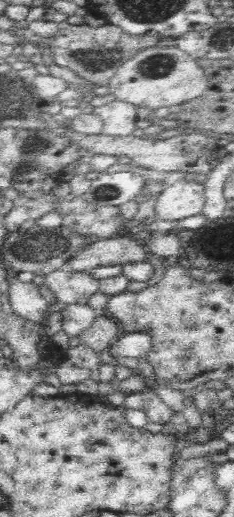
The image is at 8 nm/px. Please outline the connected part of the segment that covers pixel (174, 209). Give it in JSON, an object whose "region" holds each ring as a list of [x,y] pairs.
{"region":[[[190,178],[166,186],[155,204],[156,219],[178,221],[190,215],[198,215],[205,204],[205,185]]]}

